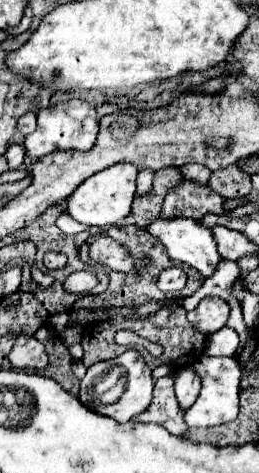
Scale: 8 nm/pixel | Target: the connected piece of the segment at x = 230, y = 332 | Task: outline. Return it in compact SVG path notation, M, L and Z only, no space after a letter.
M222 327L220 331L216 331L208 341L206 341L206 355L218 355L218 357L232 357L240 345L238 341L238 333L234 329Z

